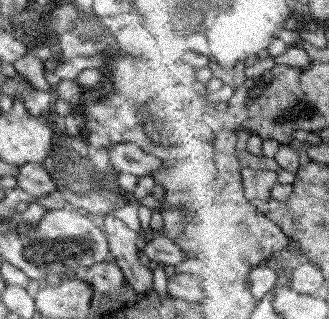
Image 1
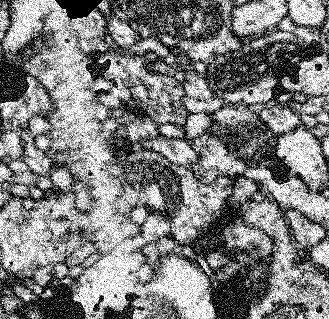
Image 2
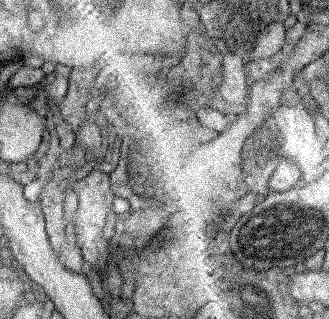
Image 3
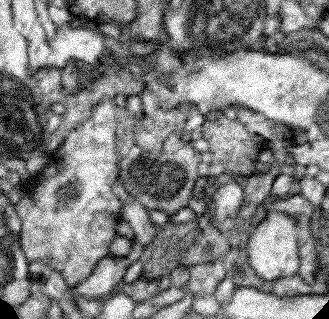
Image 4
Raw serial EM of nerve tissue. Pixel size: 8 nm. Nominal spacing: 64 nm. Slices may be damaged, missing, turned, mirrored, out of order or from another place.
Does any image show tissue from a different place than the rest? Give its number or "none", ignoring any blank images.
none

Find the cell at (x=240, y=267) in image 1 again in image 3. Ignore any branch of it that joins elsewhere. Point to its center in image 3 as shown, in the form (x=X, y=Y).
(x=115, y=268)

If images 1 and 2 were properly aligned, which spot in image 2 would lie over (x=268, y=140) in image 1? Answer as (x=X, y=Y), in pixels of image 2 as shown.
(x=64, y=182)

